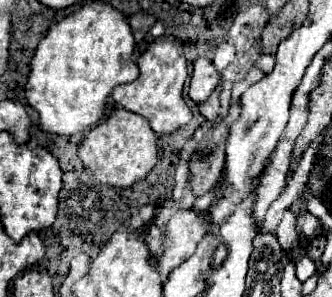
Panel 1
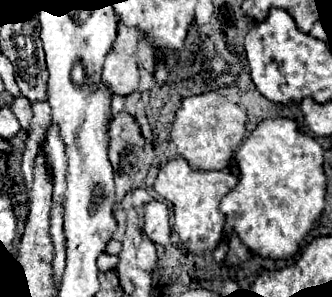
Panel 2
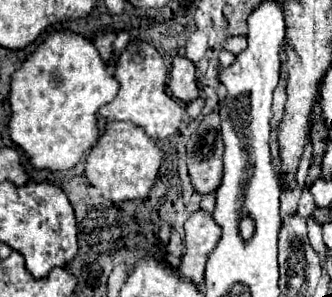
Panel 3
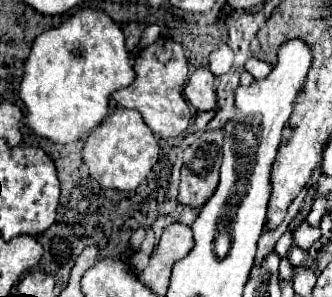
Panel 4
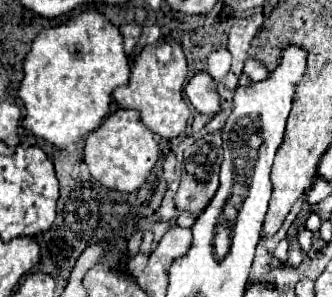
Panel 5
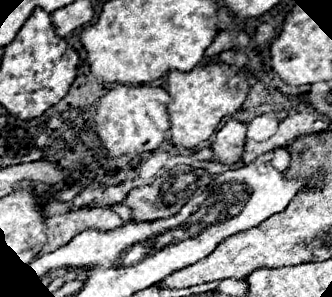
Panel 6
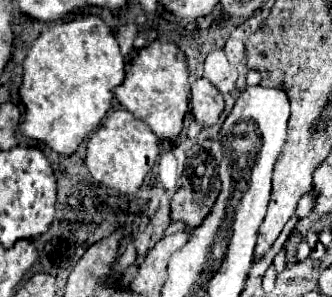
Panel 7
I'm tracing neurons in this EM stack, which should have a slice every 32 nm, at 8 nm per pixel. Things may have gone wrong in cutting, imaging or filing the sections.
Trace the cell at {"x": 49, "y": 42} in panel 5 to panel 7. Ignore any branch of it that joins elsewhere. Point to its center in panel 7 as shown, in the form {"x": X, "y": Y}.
{"x": 69, "y": 77}

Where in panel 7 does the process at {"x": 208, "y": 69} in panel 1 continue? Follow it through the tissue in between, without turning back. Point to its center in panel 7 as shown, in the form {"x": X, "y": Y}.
{"x": 208, "y": 105}

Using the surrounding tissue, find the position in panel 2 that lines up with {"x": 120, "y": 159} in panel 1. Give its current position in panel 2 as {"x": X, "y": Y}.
{"x": 205, "y": 122}

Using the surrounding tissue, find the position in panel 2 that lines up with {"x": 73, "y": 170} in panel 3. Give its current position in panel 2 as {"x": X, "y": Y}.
{"x": 256, "y": 118}

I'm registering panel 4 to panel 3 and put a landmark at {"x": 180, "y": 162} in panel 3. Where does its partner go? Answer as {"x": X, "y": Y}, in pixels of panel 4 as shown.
{"x": 176, "y": 165}

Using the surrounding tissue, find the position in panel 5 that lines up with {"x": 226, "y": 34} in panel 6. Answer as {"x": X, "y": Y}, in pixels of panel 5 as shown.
{"x": 125, "y": 26}

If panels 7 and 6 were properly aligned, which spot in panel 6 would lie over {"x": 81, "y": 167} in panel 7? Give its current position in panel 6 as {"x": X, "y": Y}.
{"x": 94, "y": 100}

